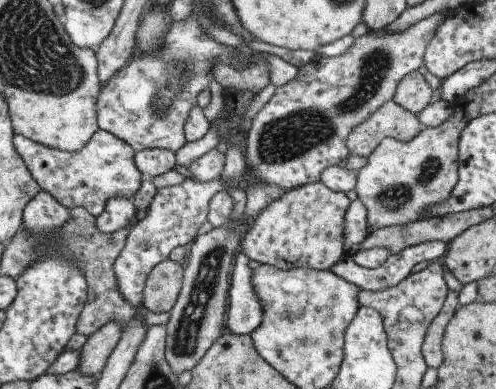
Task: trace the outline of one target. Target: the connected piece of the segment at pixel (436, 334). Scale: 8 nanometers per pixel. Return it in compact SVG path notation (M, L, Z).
M447 291L447 295L440 309L440 312L432 319L428 325L425 337L421 344L421 355L425 366L437 368L440 366L442 355L440 341L444 332L444 327L448 324L459 304L457 303L457 294Z

